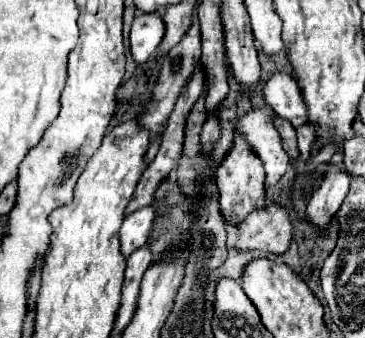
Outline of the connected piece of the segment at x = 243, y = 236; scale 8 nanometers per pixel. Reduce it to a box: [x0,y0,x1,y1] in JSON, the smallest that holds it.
[236,202,292,254]

